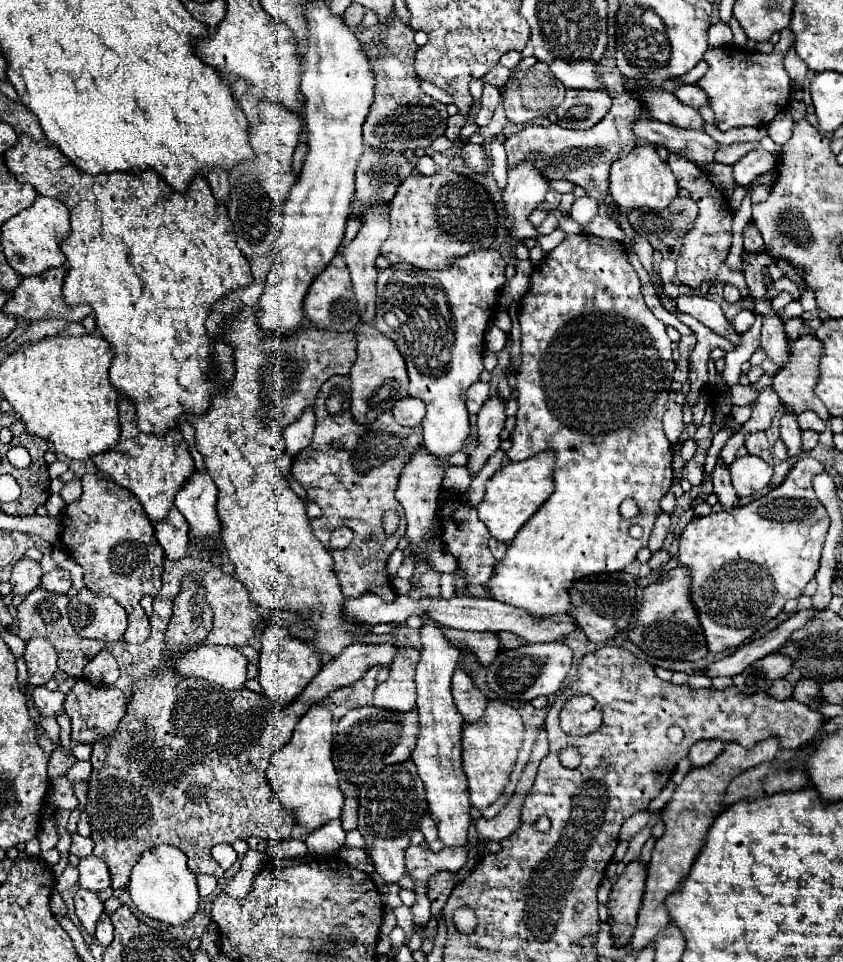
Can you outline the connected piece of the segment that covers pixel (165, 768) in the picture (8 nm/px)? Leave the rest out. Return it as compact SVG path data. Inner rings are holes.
M187 575L181 583L181 593L173 603L173 617L165 631L165 663L157 675L141 679L131 691L125 715L117 729L93 747L93 773L89 787L87 815L91 823L91 839L95 843L93 855L103 859L111 871L113 889L125 889L129 883L129 873L137 863L139 855L155 845L175 845L187 855L187 867L195 875L215 875L223 877L223 867L211 857L211 847L217 843L235 843L237 839L247 839L249 835L261 837L265 841L285 841L293 829L293 811L285 811L273 795L273 787L265 779L271 755L283 747L297 721L309 711L311 705L319 703L327 693L337 687L351 685L361 679L361 675L373 665L389 665L395 657L395 647L391 643L383 645L359 645L353 643L345 647L337 659L323 663L321 671L311 679L311 683L283 709L271 711L265 693L253 693L249 689L229 691L197 677L175 675L175 661L185 651L197 647L209 635L213 627L213 609L205 601L205 587Z

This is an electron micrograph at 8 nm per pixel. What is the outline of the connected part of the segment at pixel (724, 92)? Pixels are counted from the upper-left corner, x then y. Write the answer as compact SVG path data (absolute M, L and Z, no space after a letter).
M789 29L781 31L781 39L775 49L767 53L749 53L739 47L717 47L703 55L709 65L707 73L699 79L699 87L709 95L709 105L715 113L717 129L729 131L733 127L763 127L789 103L791 79L783 67L783 57L793 43Z

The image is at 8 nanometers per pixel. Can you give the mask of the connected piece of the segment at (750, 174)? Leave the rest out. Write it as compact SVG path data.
M761 145L753 151L749 151L745 157L741 157L735 165L733 165L733 173L735 173L735 181L739 185L749 185L755 177L759 177L761 173L769 173L775 169L775 155L765 151Z

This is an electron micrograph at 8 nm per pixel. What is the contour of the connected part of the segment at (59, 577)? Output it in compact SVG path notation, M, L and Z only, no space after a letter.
M55 569L41 577L41 587L51 593L67 593L71 589L71 577L65 569Z

